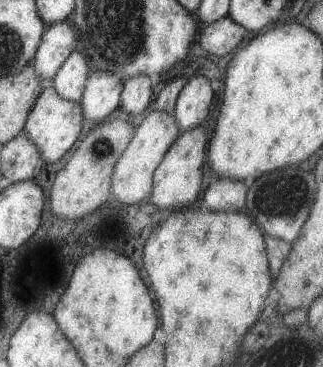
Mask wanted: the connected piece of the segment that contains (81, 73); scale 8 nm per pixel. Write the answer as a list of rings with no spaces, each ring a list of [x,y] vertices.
[[[76,50],[73,51],[55,73],[50,85],[63,98],[79,103],[91,73],[87,66],[87,58]]]

